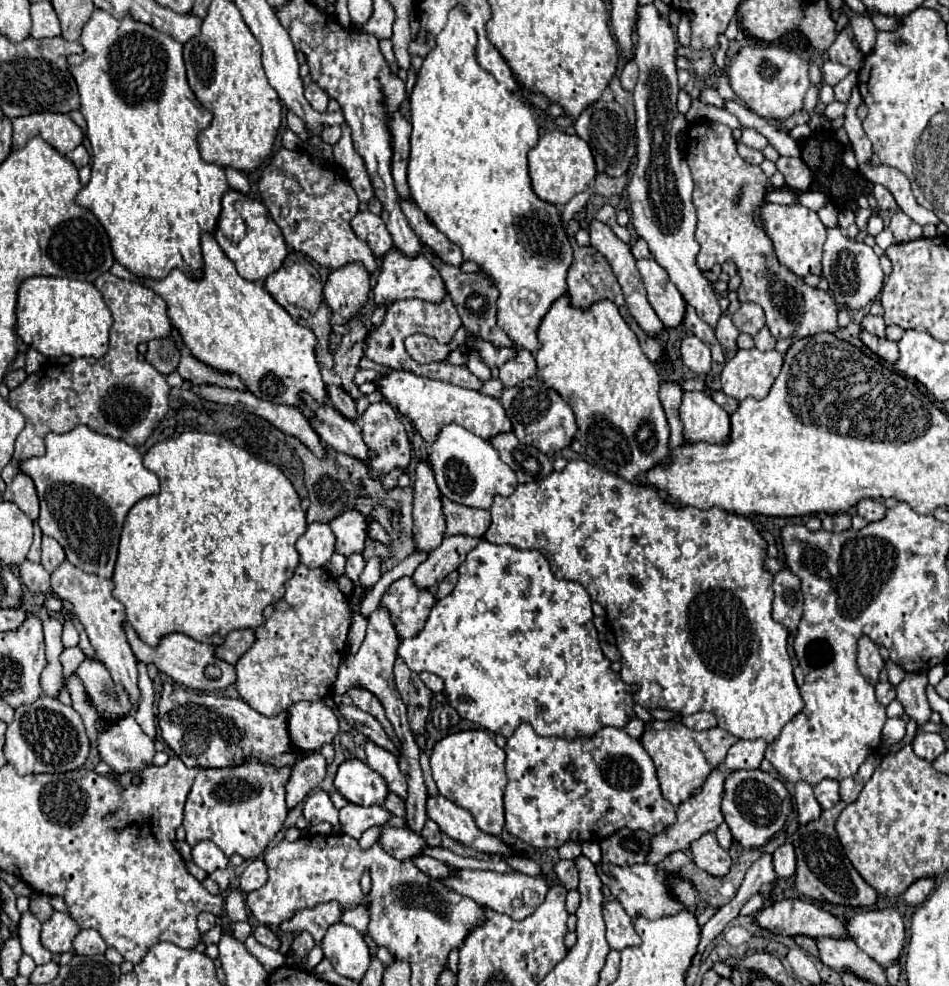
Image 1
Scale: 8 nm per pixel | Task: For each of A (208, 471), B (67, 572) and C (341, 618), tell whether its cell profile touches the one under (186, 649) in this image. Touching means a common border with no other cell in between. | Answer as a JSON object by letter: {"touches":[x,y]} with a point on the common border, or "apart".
{"A":{"touches":[165,635]},"B":{"touches":[129,643]},"C":{"touches":[236,674]}}

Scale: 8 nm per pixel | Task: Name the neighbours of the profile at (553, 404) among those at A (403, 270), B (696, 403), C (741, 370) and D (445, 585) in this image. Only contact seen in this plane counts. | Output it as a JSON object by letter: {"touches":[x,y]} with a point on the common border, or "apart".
{"A":"apart","B":"apart","C":"apart","D":"apart"}

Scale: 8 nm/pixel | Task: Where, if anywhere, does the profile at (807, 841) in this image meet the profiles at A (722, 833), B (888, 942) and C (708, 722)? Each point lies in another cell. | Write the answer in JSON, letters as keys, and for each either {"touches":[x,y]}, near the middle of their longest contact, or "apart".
{"A":"apart","B":{"touches":[867,908]},"C":"apart"}

